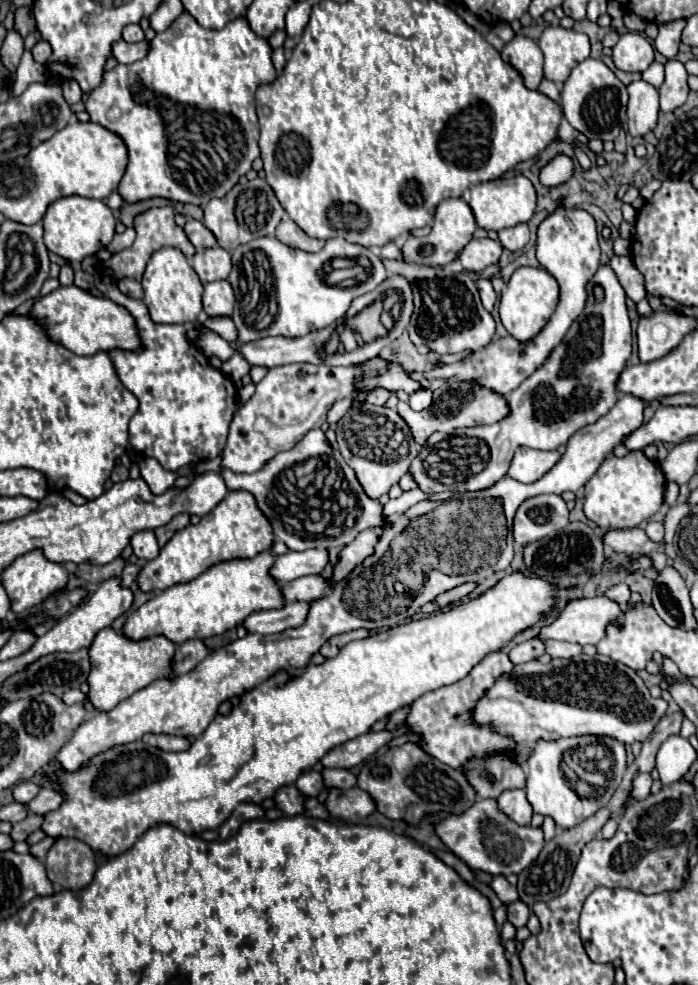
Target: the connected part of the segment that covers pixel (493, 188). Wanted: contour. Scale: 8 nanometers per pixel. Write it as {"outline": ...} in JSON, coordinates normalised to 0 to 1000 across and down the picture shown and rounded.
{"outline":[[[749,177],[729,179],[729,181],[712,181],[712,183],[678,189],[672,209],[681,217],[686,231],[715,236],[721,231],[732,231],[732,229],[761,223],[761,219],[766,217],[766,191],[761,183],[752,181]]]}

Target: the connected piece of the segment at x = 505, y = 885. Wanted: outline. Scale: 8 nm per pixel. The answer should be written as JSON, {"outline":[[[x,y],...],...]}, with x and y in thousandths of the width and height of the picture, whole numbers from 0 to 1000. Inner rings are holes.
{"outline":[[[709,889],[709,891],[706,891],[706,895],[703,895],[703,899],[706,899],[706,904],[712,906],[712,910],[715,910],[715,914],[718,914],[718,916],[732,918],[732,916],[744,914],[741,902],[738,902],[738,899],[732,899],[732,897],[726,895],[726,891],[721,891],[721,889]]]}

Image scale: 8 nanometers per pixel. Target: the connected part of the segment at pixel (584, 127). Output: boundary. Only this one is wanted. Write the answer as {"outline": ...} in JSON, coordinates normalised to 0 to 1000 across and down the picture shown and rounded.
{"outline":[[[841,59],[830,63],[818,77],[809,83],[804,108],[807,116],[821,130],[835,134],[844,142],[881,142],[895,126],[895,106],[898,106],[898,89],[895,85],[867,67],[864,61]]]}

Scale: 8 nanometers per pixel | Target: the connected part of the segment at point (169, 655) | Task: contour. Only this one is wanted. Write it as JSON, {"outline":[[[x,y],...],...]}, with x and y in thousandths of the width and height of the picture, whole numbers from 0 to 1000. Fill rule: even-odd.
{"outline":[[[148,638],[133,648],[128,656],[128,670],[133,674],[128,682],[128,711],[133,711],[136,721],[159,721],[173,711],[182,711],[191,703],[213,696],[225,688],[245,686],[245,670],[251,664],[251,654],[236,646],[219,646],[205,650],[188,650],[165,638]]]}

